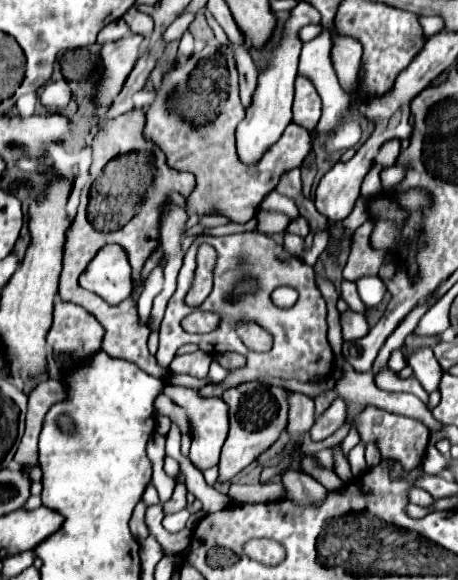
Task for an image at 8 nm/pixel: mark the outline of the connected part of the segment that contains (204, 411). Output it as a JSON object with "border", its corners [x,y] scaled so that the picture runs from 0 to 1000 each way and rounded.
{"border":[[[369,664],[360,671],[360,681],[369,681],[378,688],[378,695],[386,695],[391,702],[400,702],[408,709],[413,750],[417,750],[413,791],[439,812],[474,802],[478,778],[483,778],[483,771],[487,771],[491,757],[496,757],[496,747],[500,747],[500,702],[487,695],[483,684],[443,684],[430,671],[417,671],[417,667]]]}

